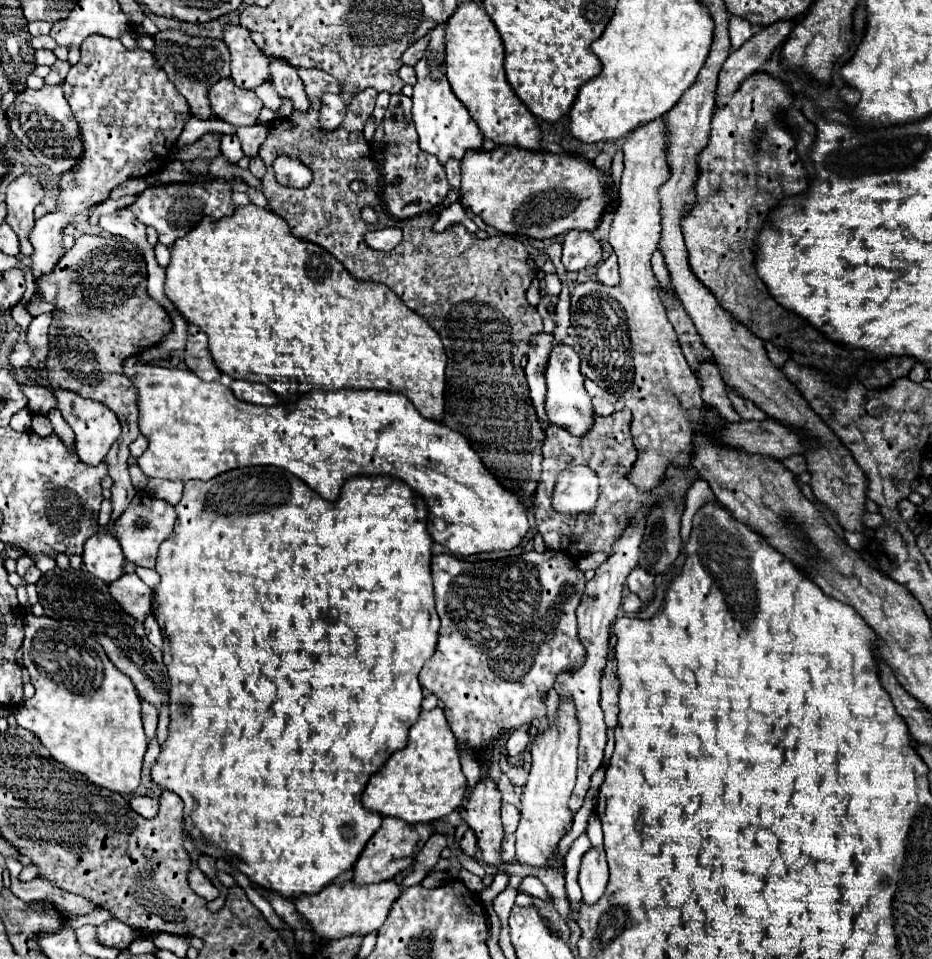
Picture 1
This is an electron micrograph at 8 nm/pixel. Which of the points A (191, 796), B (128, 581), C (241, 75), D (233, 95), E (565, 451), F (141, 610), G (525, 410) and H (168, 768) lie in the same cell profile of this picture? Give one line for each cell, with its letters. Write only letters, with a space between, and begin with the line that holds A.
A H
B F
C
D
E
G

